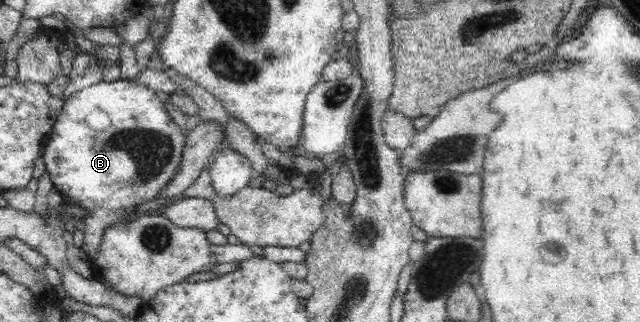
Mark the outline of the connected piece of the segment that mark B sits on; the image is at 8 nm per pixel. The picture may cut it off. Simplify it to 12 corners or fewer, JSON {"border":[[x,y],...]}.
{"border":[[136,80],[70,96],[43,161],[90,213],[81,248],[152,201],[185,139]]}

